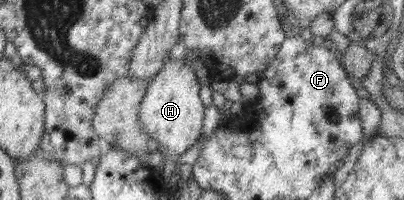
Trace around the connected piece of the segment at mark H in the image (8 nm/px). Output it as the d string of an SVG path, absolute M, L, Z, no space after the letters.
M183 58L169 60L148 83L146 94L140 107L140 122L148 137L153 137L159 145L151 149L164 156L178 157L197 143L202 135L204 118L203 102L199 98L199 80L194 69Z

